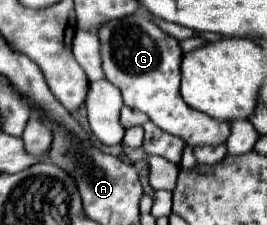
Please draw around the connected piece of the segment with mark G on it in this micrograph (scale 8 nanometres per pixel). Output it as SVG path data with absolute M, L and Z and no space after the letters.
M126 16L112 20L100 28L100 52L106 80L120 88L124 104L134 110L142 110L150 120L186 140L188 146L220 146L230 136L230 122L216 120L204 112L190 108L180 96L180 60L182 50L178 40L164 34L154 22L142 16Z

